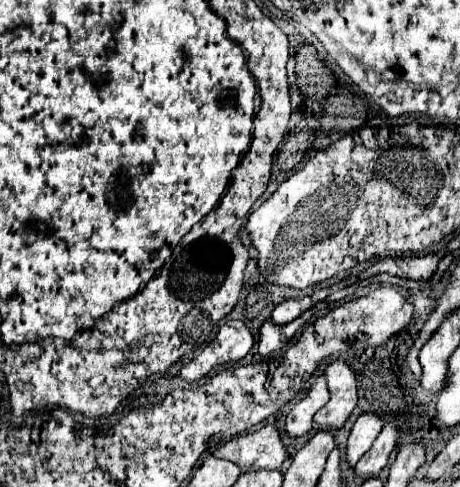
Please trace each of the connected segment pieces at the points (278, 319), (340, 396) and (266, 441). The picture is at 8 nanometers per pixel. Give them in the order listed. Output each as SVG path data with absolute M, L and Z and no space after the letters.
M300 297L300 299L284 299L280 305L276 305L276 309L272 311L272 321L278 325L290 323L292 319L296 319L298 315L302 315L306 309L312 307L312 299L310 297Z
M332 359L326 367L326 379L330 389L330 401L314 415L314 423L316 429L336 431L344 425L352 409L356 407L356 377L348 363L344 363L342 359Z
M264 425L254 433L230 439L214 451L214 457L234 461L242 471L280 469L284 461L284 443L274 425Z

